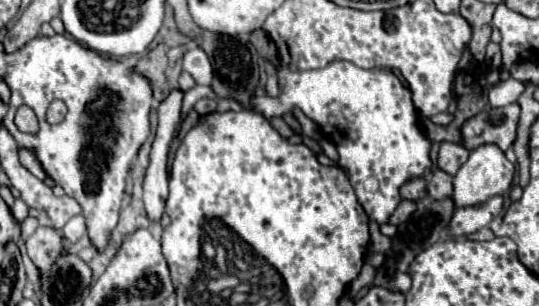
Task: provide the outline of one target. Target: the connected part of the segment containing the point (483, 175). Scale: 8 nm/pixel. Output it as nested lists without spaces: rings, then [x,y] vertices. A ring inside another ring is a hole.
[[[485,144],[485,146],[475,148],[471,152],[469,160],[459,168],[459,172],[453,178],[451,200],[453,200],[455,208],[461,208],[461,206],[481,206],[489,198],[493,198],[497,194],[505,194],[509,190],[509,186],[511,186],[513,170],[515,170],[515,166],[505,158],[503,150],[499,150],[497,146]]]

